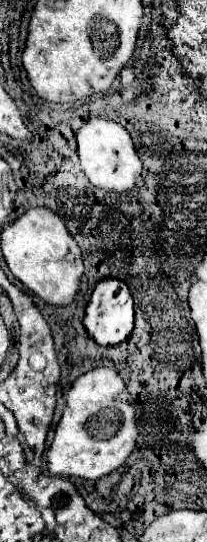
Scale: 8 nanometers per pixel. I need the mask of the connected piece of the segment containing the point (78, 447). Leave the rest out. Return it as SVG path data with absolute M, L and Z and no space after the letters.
M95 367L77 377L67 393L67 407L55 427L53 443L45 455L47 471L57 477L99 479L125 463L135 449L135 405L125 403L119 395L125 383L115 369Z

